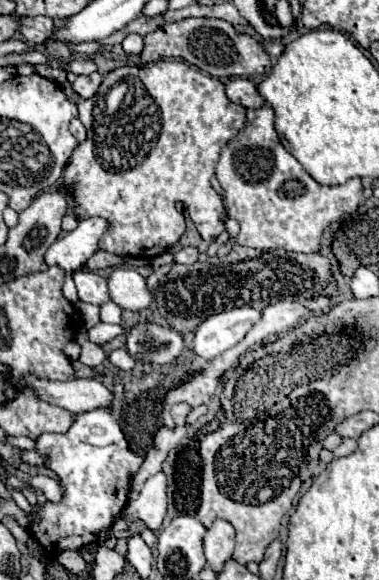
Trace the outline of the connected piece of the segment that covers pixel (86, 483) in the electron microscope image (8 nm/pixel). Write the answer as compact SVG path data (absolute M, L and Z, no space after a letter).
M106 407L74 415L66 433L42 433L36 439L36 449L22 451L20 457L30 467L52 469L64 487L62 499L58 503L46 501L32 513L36 517L28 527L48 557L64 551L56 537L68 537L68 551L80 551L90 543L98 543L98 535L110 529L122 515L128 503L132 475L136 475L144 463L144 457L130 449L120 423Z

